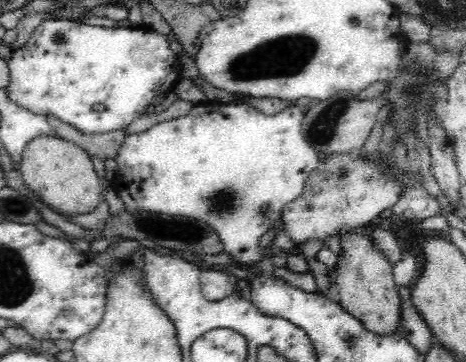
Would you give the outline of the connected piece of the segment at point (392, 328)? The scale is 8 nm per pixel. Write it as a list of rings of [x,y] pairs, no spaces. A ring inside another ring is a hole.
[[[361,232],[343,234],[340,239],[342,253],[335,265],[335,288],[339,289],[340,305],[374,335],[393,335],[394,332],[402,334],[401,299],[391,272],[392,263],[387,262],[373,241]]]

